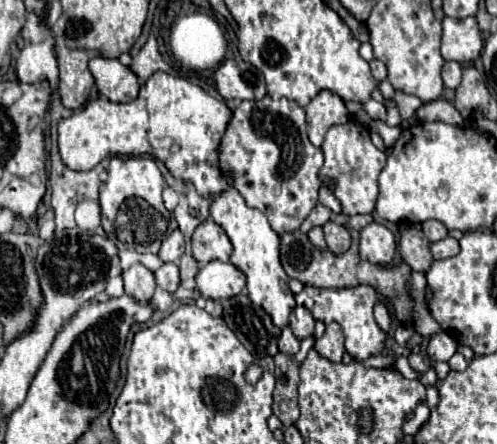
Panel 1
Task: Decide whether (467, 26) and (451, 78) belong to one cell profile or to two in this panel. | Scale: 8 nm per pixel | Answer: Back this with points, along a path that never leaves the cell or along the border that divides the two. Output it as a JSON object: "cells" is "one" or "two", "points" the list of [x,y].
{"cells":"two","points":[[445,61],[456,61],[461,64],[464,64]]}

